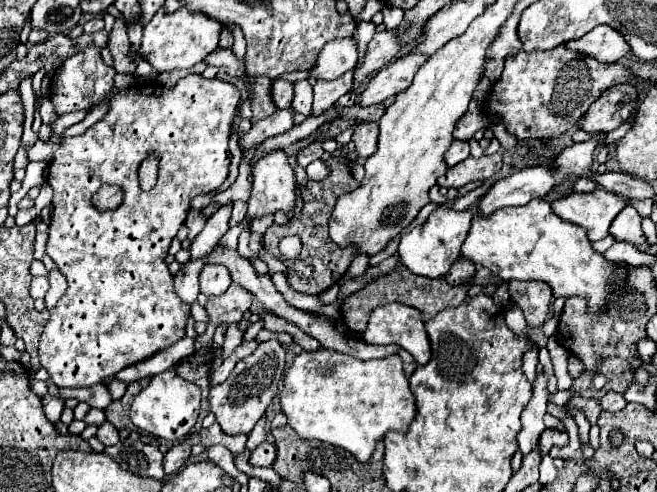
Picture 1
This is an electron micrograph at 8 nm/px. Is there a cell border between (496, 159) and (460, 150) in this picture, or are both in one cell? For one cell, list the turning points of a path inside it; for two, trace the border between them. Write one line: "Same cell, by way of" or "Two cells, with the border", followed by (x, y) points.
Two cells, with the border (448, 167), (456, 166), (456, 164), (463, 162), (464, 160), (466, 160), (466, 158), (469, 158), (471, 155)

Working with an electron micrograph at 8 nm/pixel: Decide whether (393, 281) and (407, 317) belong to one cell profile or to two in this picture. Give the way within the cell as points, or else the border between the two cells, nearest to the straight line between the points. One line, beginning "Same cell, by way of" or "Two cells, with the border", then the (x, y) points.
Two cells, with the border (359, 335), (366, 330), (371, 313), (378, 306), (391, 304), (392, 302), (399, 302), (418, 309), (421, 312), (423, 321), (425, 321)

